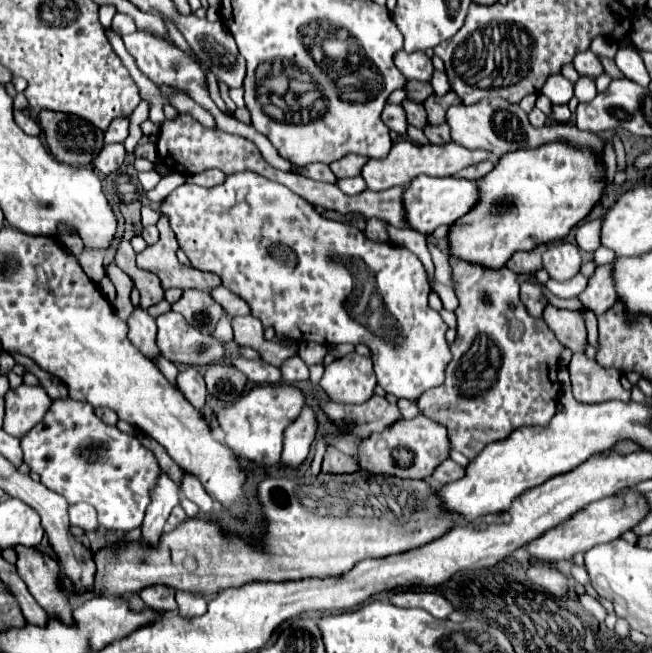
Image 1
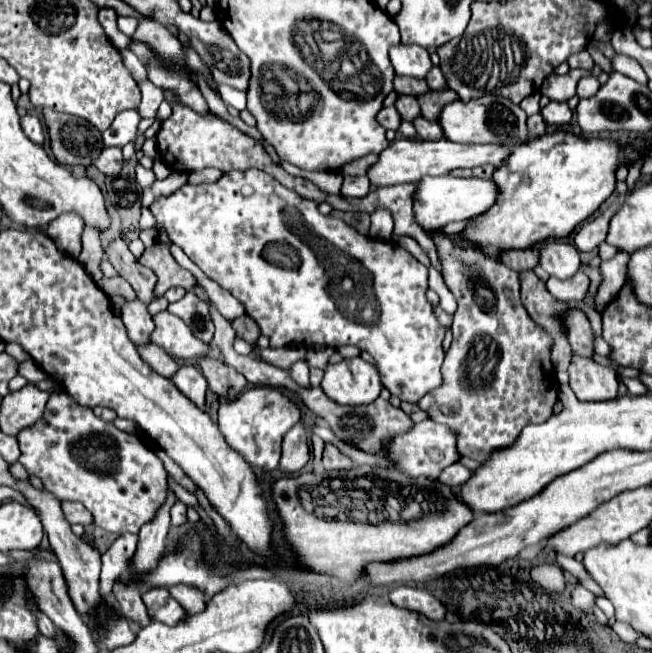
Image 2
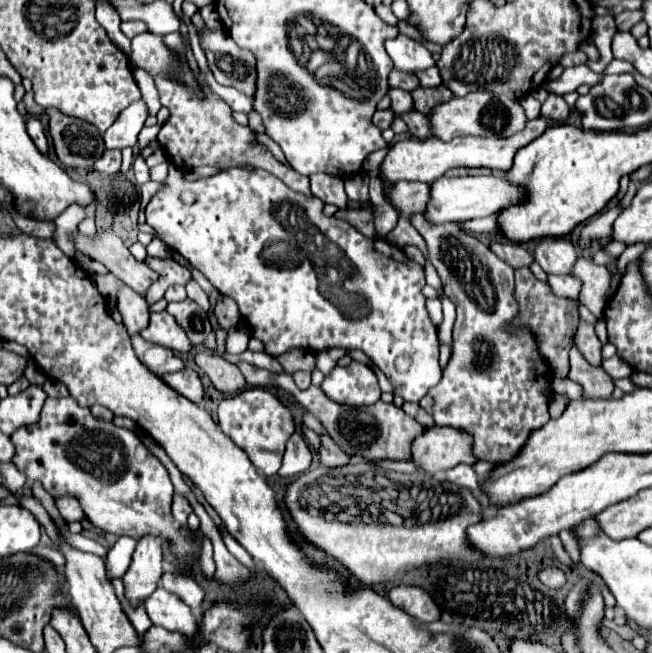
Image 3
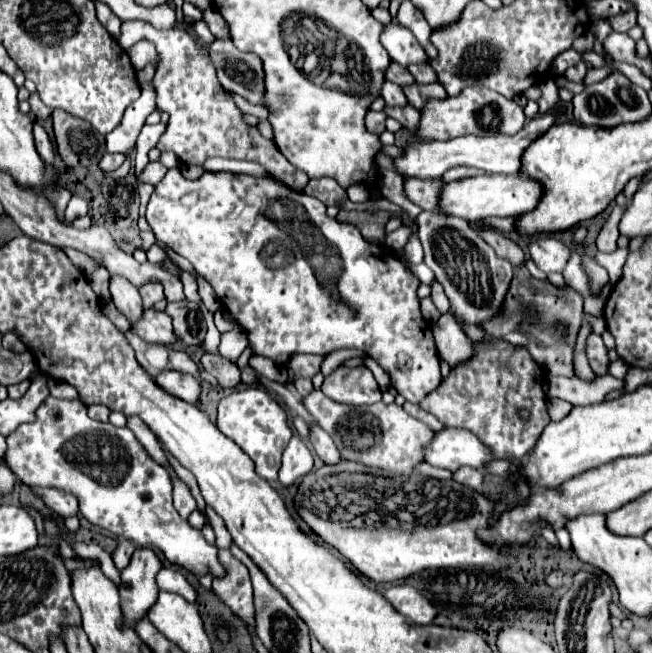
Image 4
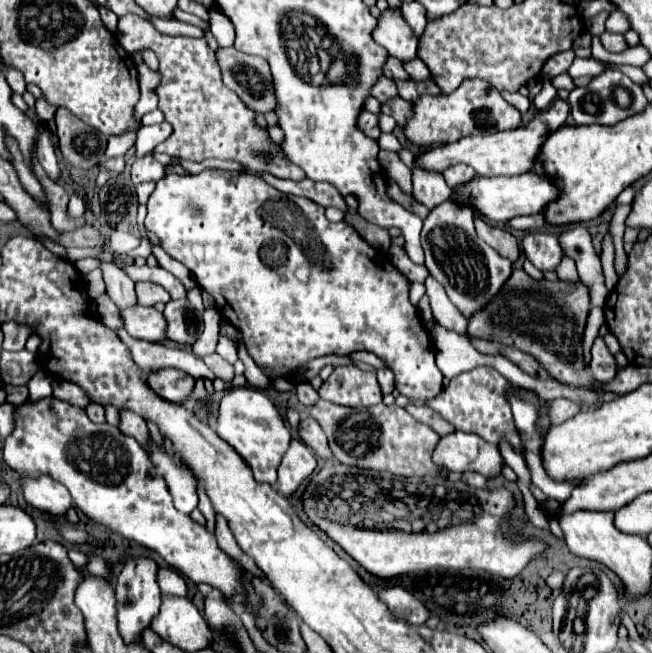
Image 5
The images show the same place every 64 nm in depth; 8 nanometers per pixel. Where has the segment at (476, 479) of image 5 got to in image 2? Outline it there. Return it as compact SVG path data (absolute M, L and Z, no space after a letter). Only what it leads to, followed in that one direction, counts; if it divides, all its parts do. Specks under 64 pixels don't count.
M458 462L446 466L446 470L440 472L438 476L438 482L442 484L448 484L448 486L460 486L462 482L466 482L470 478L470 470Z

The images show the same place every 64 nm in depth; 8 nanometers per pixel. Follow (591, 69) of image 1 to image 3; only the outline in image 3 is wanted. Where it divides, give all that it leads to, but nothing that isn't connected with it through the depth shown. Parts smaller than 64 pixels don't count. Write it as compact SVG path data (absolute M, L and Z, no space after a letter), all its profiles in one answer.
M577 50L572 53L566 54L560 62L564 68L570 68L570 66L576 66L576 64L588 64L588 56L581 50Z

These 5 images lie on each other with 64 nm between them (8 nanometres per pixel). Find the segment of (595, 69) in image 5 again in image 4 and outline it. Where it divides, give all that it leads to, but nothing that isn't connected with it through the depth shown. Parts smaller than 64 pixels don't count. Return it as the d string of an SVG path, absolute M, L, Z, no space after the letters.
M580 62L580 64L576 64L570 68L570 70L566 70L564 72L564 78L566 80L570 80L570 82L578 82L578 84L582 84L582 80L584 80L584 76L587 74L587 67L584 62Z

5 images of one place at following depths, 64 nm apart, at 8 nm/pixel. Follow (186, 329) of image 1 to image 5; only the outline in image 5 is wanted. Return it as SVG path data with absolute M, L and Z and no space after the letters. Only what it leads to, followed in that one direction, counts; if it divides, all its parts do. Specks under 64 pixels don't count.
M136 306L130 310L122 310L122 318L126 330L140 340L146 342L164 342L166 340L166 318L156 308Z

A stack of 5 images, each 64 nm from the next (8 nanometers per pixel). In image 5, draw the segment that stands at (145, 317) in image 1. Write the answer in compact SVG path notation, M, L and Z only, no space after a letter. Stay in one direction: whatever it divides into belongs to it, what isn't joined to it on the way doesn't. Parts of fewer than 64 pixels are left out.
M102 264L102 272L106 282L106 294L120 310L138 304L138 298L134 292L136 284L116 264Z

